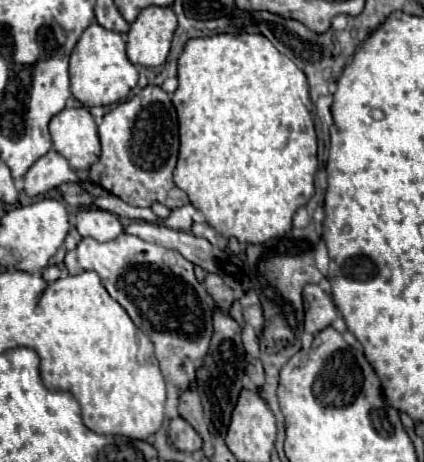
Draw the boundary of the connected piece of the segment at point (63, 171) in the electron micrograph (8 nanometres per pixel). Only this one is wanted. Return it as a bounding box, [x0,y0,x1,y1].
[25,151,77,197]

